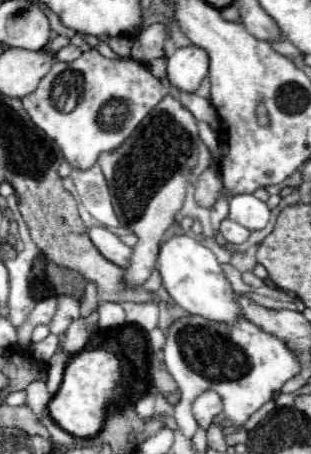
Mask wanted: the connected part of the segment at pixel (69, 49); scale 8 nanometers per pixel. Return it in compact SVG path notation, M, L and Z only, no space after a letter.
M68 44L66 48L62 48L62 50L56 54L56 60L58 60L58 62L74 62L80 54L82 54L82 52L80 52L76 46Z

